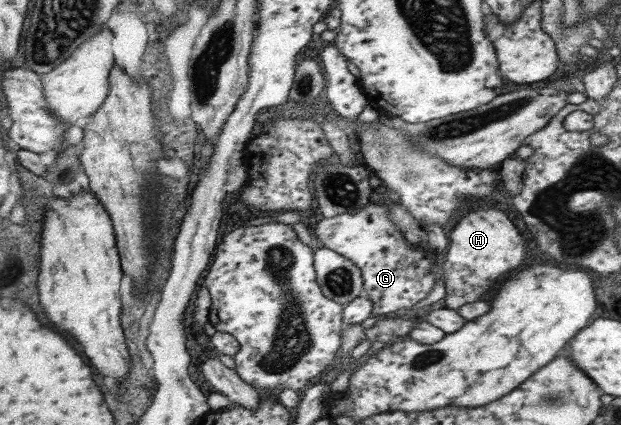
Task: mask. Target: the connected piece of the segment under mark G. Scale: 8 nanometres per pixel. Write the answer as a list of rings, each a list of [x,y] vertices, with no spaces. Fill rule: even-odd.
[[[377,185],[375,187],[380,195],[380,201],[373,203],[370,201],[364,209],[356,212],[348,212],[330,219],[323,218],[318,221],[315,228],[315,235],[318,237],[318,244],[326,246],[354,261],[357,267],[362,271],[364,278],[364,295],[368,296],[373,303],[373,315],[386,315],[393,313],[398,309],[412,309],[417,303],[420,303],[437,284],[441,274],[441,268],[436,264],[438,253],[431,249],[429,245],[414,245],[404,239],[400,229],[388,218],[387,205],[392,204],[382,189]]]

